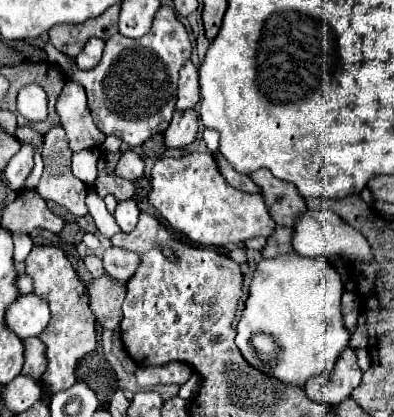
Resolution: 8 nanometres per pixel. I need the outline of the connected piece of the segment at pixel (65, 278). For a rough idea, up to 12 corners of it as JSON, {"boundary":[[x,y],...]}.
{"boundary":[[34,245],[26,257],[34,295],[50,305],[48,393],[76,383],[96,349],[96,319],[66,255]]}

